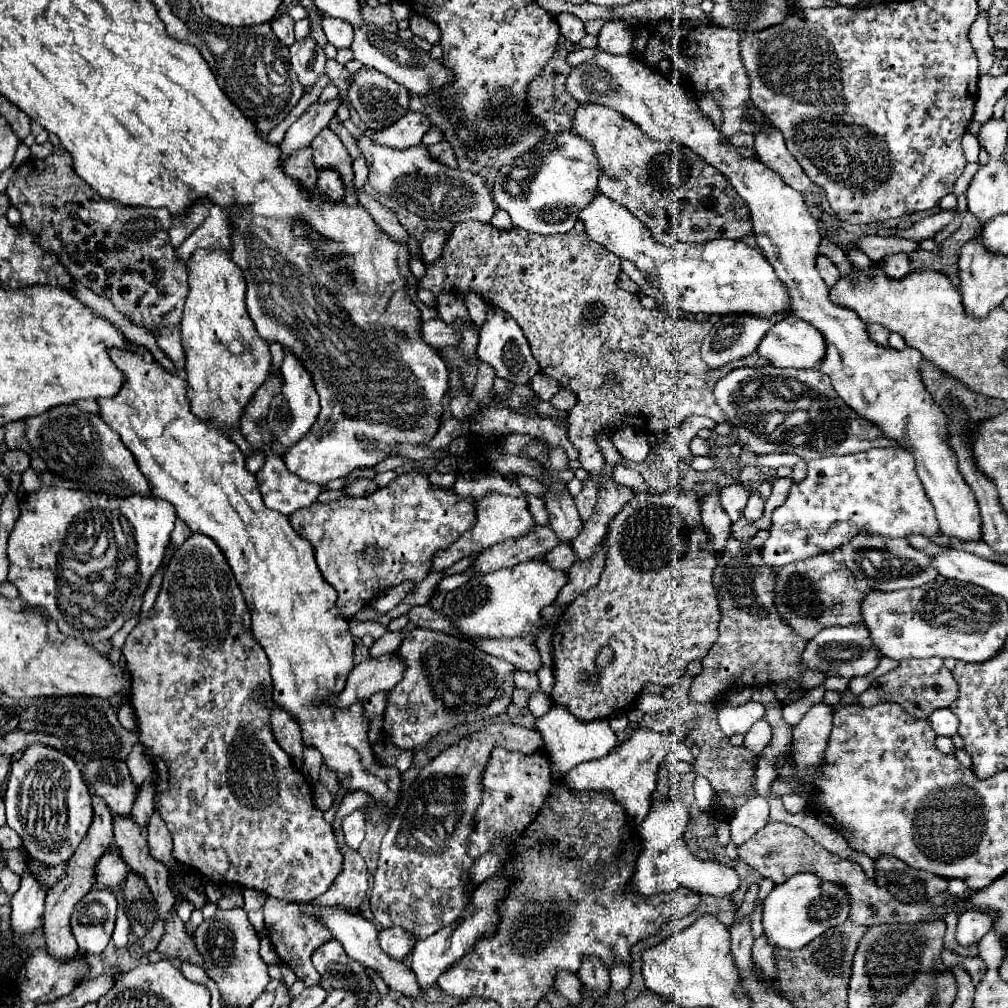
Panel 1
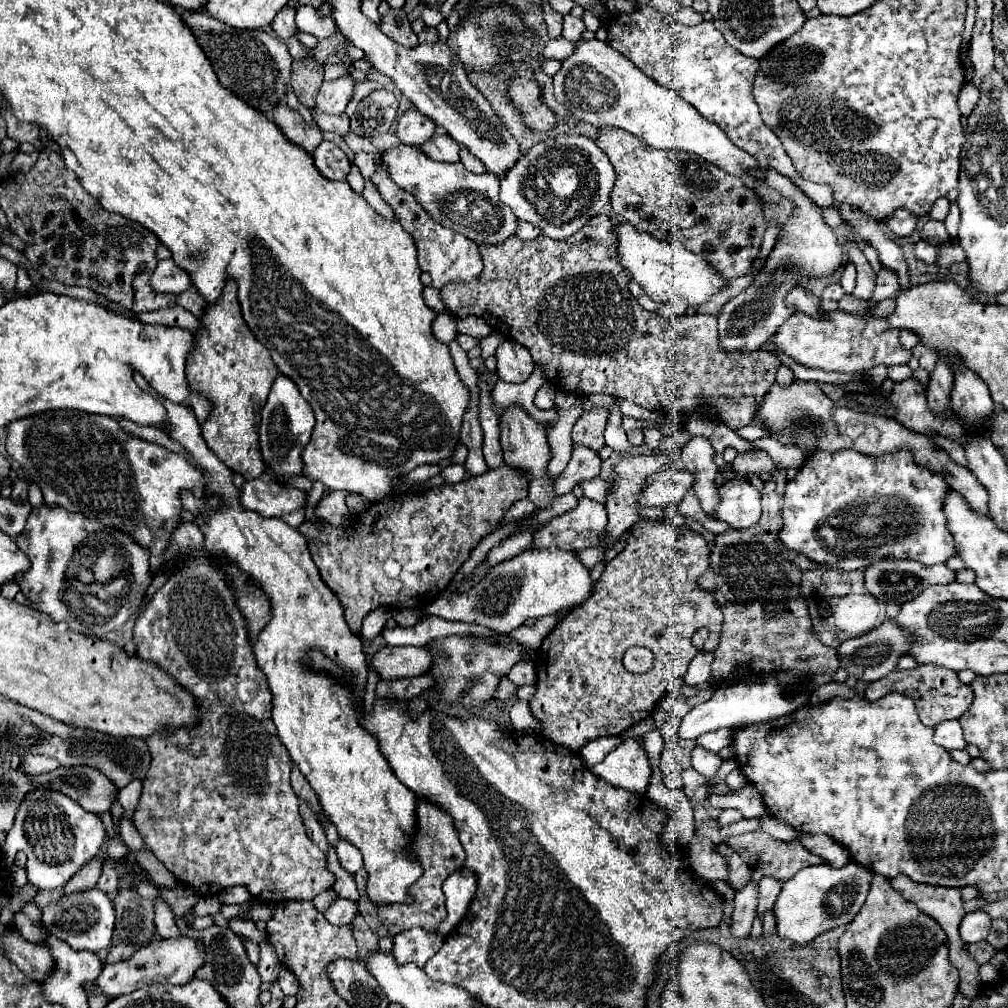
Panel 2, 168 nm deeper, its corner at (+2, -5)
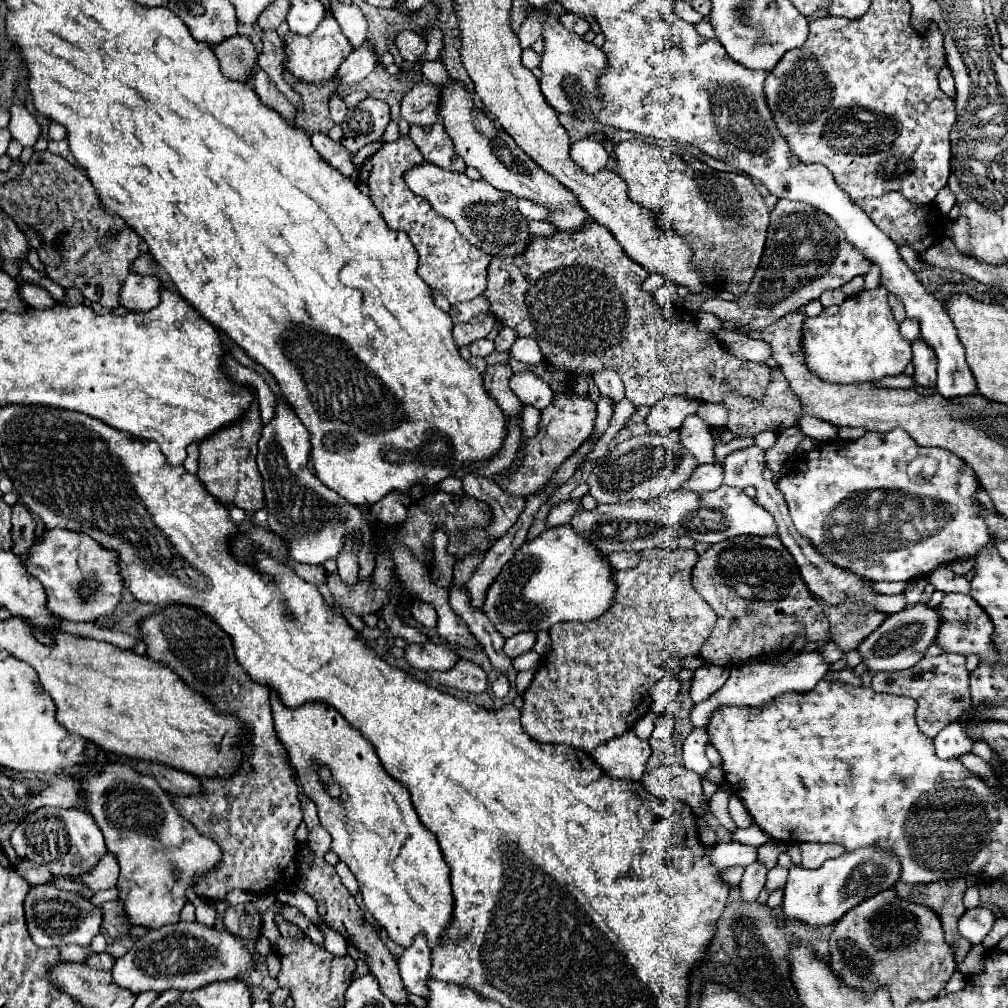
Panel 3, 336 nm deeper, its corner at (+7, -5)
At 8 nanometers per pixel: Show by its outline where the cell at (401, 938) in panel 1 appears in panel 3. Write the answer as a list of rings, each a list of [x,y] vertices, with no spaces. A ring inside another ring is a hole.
[[[422,935],[414,939],[414,943],[402,953],[398,959],[400,975],[404,981],[406,991],[418,997],[428,997],[428,979],[430,979],[430,967],[432,967],[432,951]]]

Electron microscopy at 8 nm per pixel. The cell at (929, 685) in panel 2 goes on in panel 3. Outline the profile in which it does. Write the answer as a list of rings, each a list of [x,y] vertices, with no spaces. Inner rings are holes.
[[[944,653],[940,657],[924,657],[916,667],[906,671],[882,671],[872,679],[872,689],[878,693],[912,697],[918,703],[916,721],[924,735],[936,737],[946,725],[958,721],[970,707],[970,679],[966,671],[966,657],[956,653]]]

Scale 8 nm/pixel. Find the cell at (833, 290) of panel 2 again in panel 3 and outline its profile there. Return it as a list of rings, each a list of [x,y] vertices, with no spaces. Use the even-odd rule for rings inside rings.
[[[836,289],[836,291],[826,291],[826,295],[820,297],[820,303],[822,303],[822,307],[830,307],[830,305],[842,303],[844,299],[846,299],[846,295],[840,289]]]

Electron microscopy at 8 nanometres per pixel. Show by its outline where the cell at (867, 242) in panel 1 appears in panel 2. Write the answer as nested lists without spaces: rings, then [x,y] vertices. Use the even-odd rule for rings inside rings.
[[[917,241],[915,243],[915,257],[923,263],[935,263],[937,261],[937,247],[933,247],[925,241]]]

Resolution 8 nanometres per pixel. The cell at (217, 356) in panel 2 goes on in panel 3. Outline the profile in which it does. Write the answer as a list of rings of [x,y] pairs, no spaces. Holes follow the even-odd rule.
[[[252,403],[248,413],[230,427],[224,427],[210,439],[200,443],[200,465],[198,465],[198,477],[220,503],[234,505],[246,511],[248,517],[254,515],[254,511],[264,507],[264,491],[262,491],[262,479],[256,467],[256,443],[262,433],[262,421],[258,403]]]

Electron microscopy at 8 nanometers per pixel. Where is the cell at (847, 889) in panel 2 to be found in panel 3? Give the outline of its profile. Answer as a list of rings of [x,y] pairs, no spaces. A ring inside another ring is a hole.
[[[862,847],[852,853],[828,859],[820,869],[790,867],[790,877],[784,887],[784,915],[802,921],[806,927],[834,925],[846,911],[862,903],[866,897],[884,889],[892,889],[900,881],[900,861],[876,847]]]

